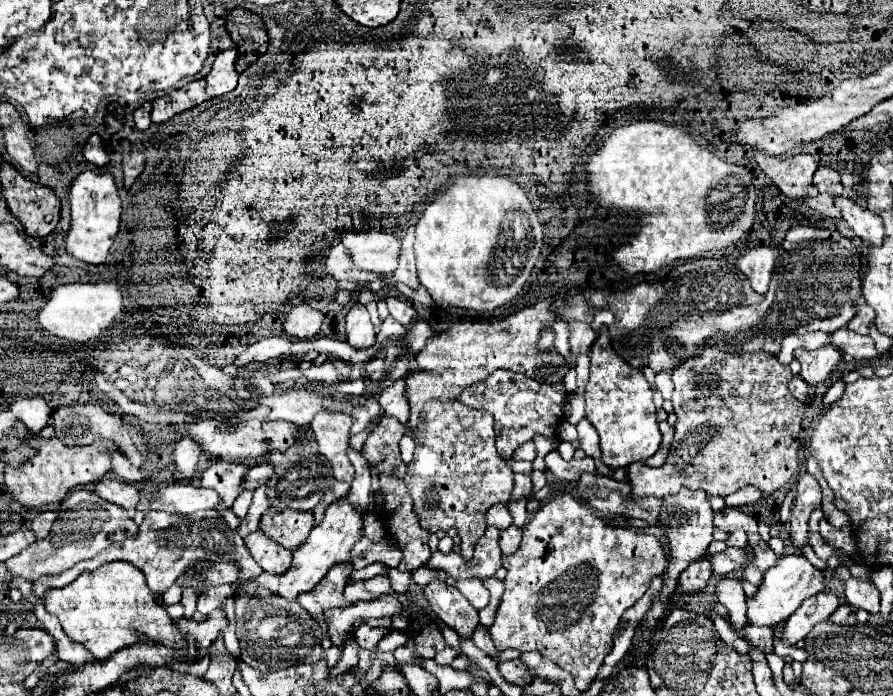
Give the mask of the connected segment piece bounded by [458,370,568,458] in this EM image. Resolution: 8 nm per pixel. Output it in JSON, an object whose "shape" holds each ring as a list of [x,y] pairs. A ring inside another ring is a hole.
{"shape":[[[496,370],[486,380],[476,382],[462,390],[458,400],[466,406],[474,406],[492,414],[494,420],[494,446],[498,448],[502,458],[510,458],[512,452],[532,440],[536,434],[546,438],[556,438],[558,424],[564,422],[564,404],[566,404],[566,388],[564,382],[556,384],[540,384],[534,378]],[[504,406],[504,408],[502,408]]]}

